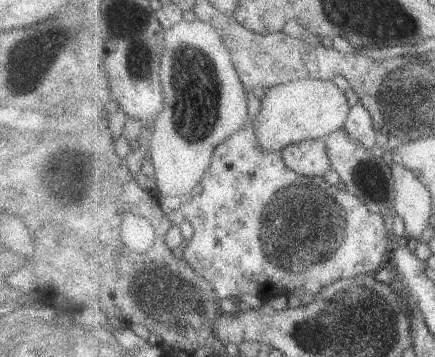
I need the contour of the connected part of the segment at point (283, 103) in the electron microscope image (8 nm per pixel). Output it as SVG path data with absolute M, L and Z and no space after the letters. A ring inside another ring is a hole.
M299 79L269 88L259 114L248 121L257 130L257 142L263 152L282 152L291 144L325 139L332 132L343 129L350 111L347 96L333 81Z

